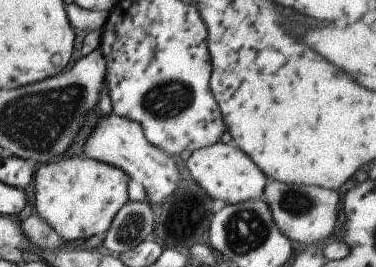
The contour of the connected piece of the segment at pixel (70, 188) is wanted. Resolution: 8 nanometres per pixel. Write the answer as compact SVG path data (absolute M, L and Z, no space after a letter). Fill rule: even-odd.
M69 155L44 163L35 174L35 212L66 242L93 237L106 232L119 210L129 202L129 177L121 169L88 157Z

